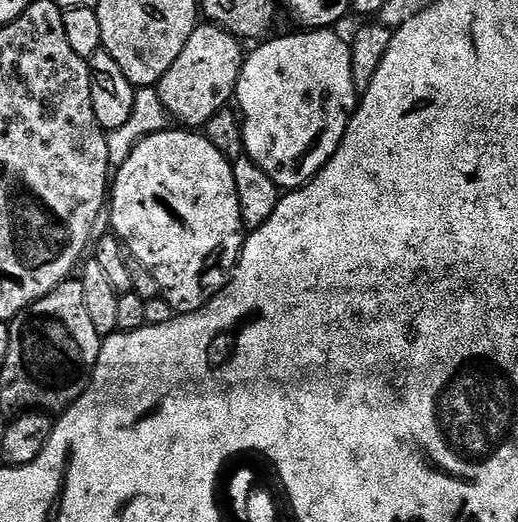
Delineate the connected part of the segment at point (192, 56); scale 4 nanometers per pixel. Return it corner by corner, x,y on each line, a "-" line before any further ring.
198,25
193,30
175,65
163,73
156,85
159,101
163,101
170,120
177,122
178,119
181,122
178,124
185,129
201,129
216,111
224,111
230,106
241,75
241,47
242,40
221,27

